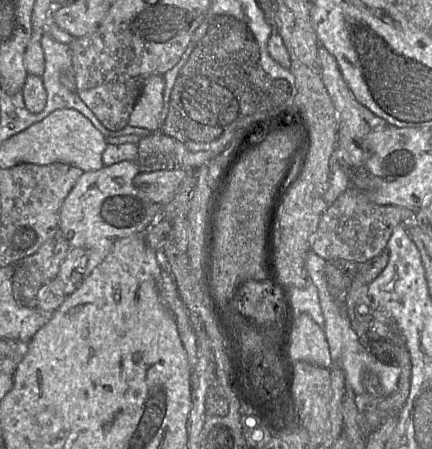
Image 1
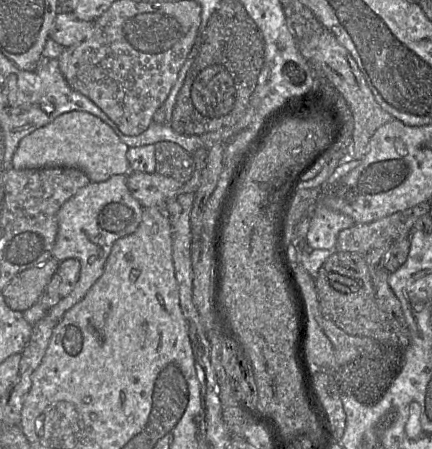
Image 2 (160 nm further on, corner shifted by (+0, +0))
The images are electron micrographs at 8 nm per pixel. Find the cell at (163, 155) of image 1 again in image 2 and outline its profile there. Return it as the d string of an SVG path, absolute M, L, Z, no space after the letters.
M161 141L155 146L155 172L171 177L180 183L187 182L194 171L192 154L174 142Z

